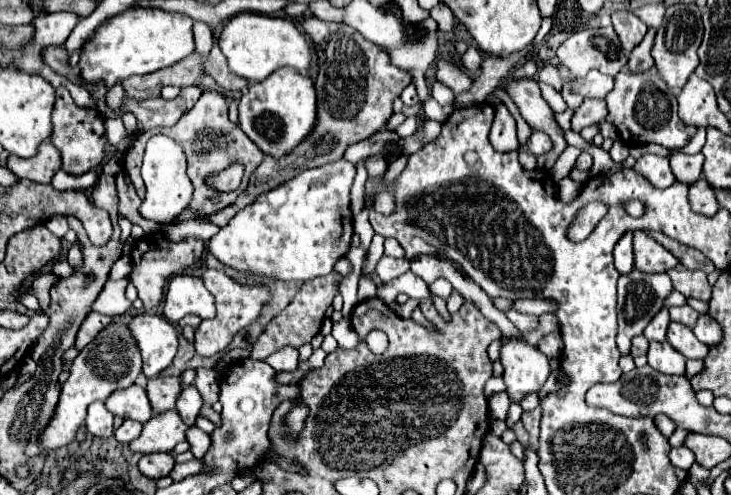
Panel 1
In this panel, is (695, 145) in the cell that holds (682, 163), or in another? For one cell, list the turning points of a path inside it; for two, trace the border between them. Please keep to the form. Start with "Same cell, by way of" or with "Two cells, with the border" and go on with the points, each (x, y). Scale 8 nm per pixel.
Two cells, with the border (670, 156), (673, 156), (674, 154), (678, 153), (689, 154), (689, 156), (691, 156), (692, 154), (701, 153)

